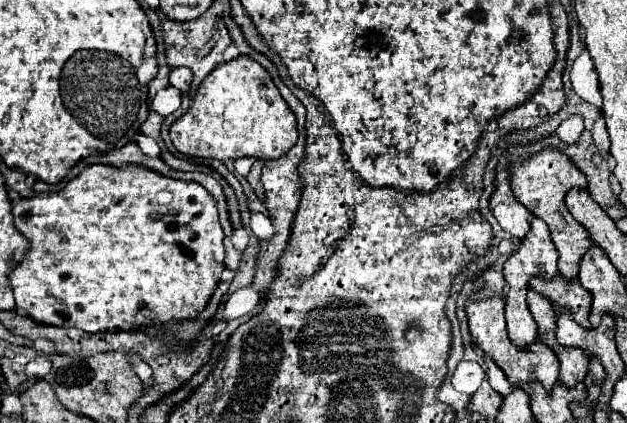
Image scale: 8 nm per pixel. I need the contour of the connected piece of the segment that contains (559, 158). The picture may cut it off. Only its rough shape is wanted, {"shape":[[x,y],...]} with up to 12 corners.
{"shape":[[545,147],[509,163],[515,197],[551,231],[559,273],[575,279],[591,247],[563,197],[587,187],[571,159]]}

